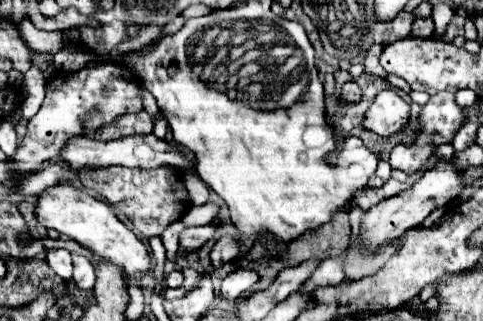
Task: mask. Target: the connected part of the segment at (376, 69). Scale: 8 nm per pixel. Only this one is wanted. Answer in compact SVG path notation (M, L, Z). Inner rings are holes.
M366 51L364 59L362 59L362 65L364 65L364 71L366 71L366 73L370 73L370 75L376 75L376 77L380 77L380 79L386 79L386 77L388 77L388 75L386 75L386 71L380 67L380 63L378 63L376 59L372 61L370 51Z

